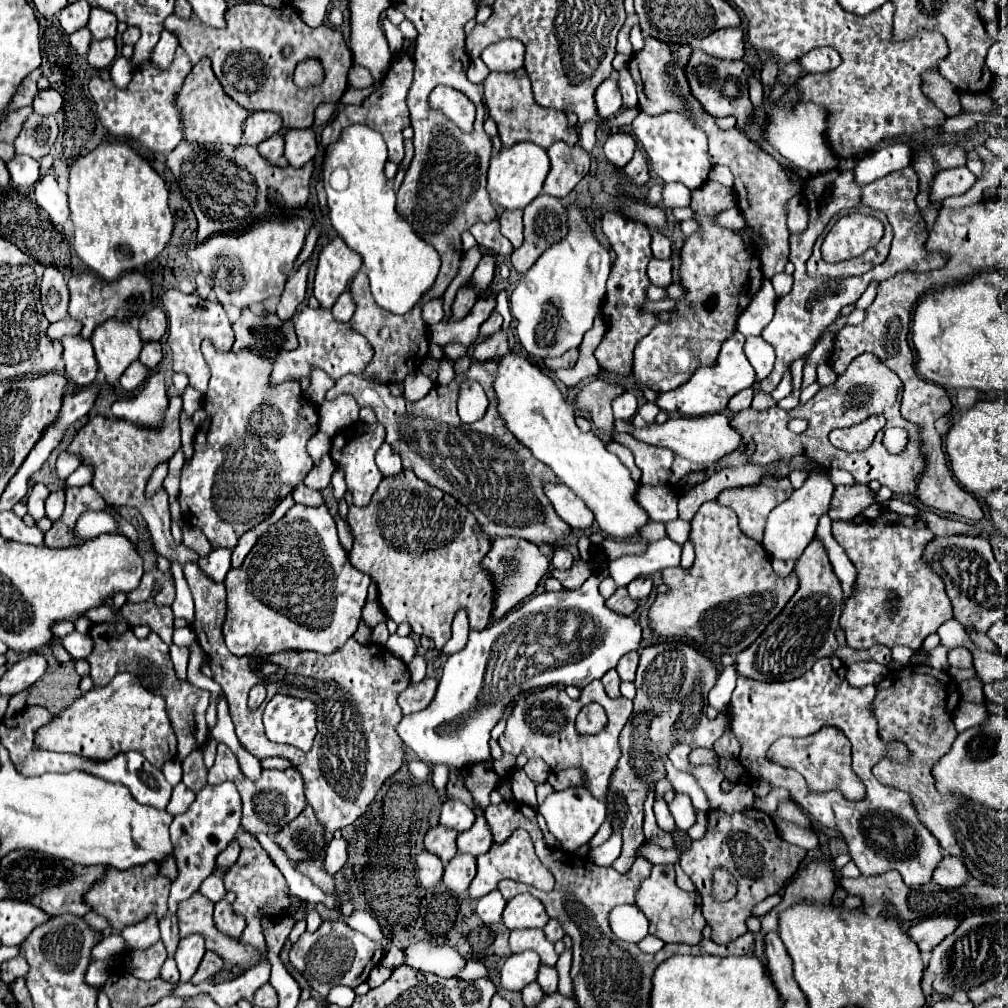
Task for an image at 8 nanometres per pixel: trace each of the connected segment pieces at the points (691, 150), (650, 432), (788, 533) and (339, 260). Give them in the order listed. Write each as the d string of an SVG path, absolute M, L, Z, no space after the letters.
M642 112L632 122L632 132L648 152L654 172L664 182L682 182L690 190L696 190L696 186L702 186L706 182L712 168L712 164L708 162L708 144L704 132L696 128L684 114L666 112L658 116L648 116Z
M708 414L704 418L670 418L664 424L650 424L644 428L634 428L630 422L624 420L614 420L614 432L626 432L632 434L636 440L666 447L674 454L696 464L718 462L724 454L736 450L736 442L740 442L740 436L728 426L728 418L724 414Z
M812 472L802 488L794 490L786 502L782 502L780 506L776 506L772 510L772 514L768 516L766 532L764 532L764 540L762 540L766 552L772 558L780 558L780 560L798 560L800 558L804 548L816 536L816 526L818 526L820 514L830 508L832 490L834 490L834 484L830 482L830 478L824 472Z
M340 236L330 240L318 256L318 268L314 276L314 296L320 306L332 308L360 266L360 256L350 250Z

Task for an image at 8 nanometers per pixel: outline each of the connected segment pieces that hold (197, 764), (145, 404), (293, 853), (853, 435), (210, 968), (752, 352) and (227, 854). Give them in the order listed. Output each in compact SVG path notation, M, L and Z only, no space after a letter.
M196 748L192 750L184 760L182 760L182 768L184 768L184 778L182 782L192 790L192 792L200 792L202 786L206 784L206 768L202 762L202 750Z
M158 370L152 374L152 378L148 378L148 382L144 384L142 392L132 400L118 400L112 404L112 416L118 419L124 419L130 422L138 422L140 426L150 426L156 428L162 422L164 410L166 410L166 388L164 388L164 370Z
M306 806L294 822L274 836L274 842L286 852L288 858L300 858L324 846L324 826L316 820L312 808Z
M882 415L871 416L864 420L862 424L840 428L830 432L830 442L840 450L846 452L864 452L870 448L876 433L886 424L886 419Z
M206 952L206 956L204 956L200 968L198 968L198 972L192 976L192 984L200 984L200 982L212 978L214 974L218 974L222 970L222 964L224 962L222 962L222 958L216 952Z
M748 336L744 344L744 354L756 372L756 382L762 382L774 366L774 350L764 342L762 336Z
M234 838L234 840L218 854L216 866L220 866L220 870L230 870L230 868L234 866L234 862L238 860L238 856L240 856L240 844L238 844L238 840Z

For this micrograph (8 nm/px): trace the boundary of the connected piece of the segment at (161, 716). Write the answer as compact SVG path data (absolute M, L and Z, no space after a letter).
M116 674L106 686L92 688L82 694L68 710L60 712L52 722L36 730L36 748L74 754L94 762L106 762L120 752L136 750L152 766L162 768L166 760L176 756L176 736L164 710L164 700L138 682L134 674Z

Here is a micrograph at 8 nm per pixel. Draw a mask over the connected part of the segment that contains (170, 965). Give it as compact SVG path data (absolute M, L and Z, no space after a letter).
M168 958L164 964L162 964L162 968L160 968L160 972L158 972L158 978L160 980L164 980L164 982L178 982L178 970L176 970L176 964L174 964L174 960L172 958Z

